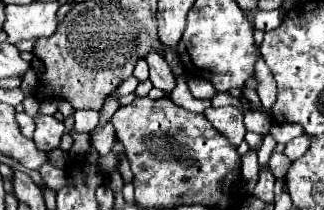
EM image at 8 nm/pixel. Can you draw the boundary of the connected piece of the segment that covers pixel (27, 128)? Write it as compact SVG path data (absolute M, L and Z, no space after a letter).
M17 113L17 123L19 123L19 127L21 127L21 133L25 135L25 137L33 137L33 131L35 131L35 123L33 123L33 119L31 117L27 117L25 113Z

